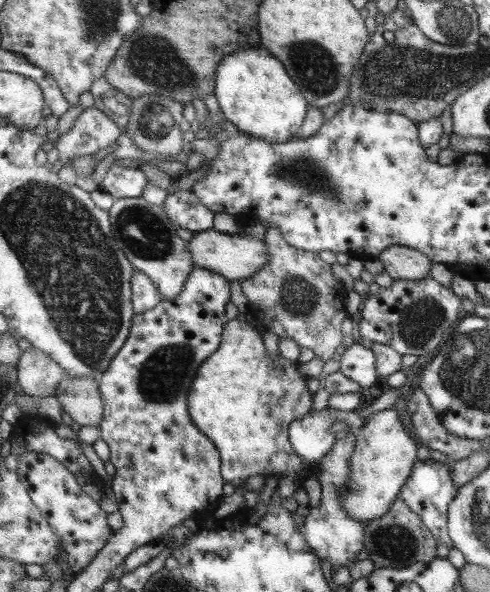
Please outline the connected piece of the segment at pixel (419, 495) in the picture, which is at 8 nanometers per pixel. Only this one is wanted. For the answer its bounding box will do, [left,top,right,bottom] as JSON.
[397,460,458,550]

